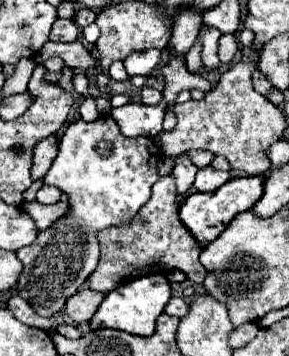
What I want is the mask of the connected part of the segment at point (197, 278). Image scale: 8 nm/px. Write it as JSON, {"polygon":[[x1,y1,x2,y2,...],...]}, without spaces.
{"polygon":[[172,174,162,176,152,186,152,198,138,210,130,224,102,230,98,240,102,246,102,258,88,280,90,288,102,294,108,294,126,280,146,274,166,274,170,270,182,270,194,284,204,282,206,268,198,260,202,248,192,240,192,234,182,226,182,222,178,222,178,194]]}

